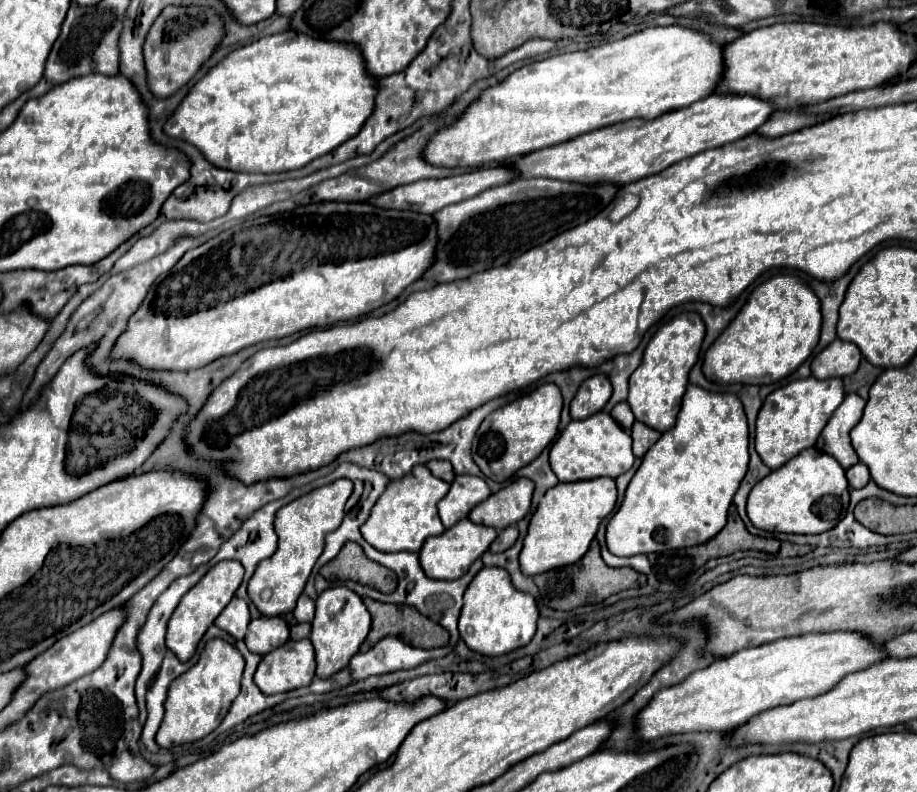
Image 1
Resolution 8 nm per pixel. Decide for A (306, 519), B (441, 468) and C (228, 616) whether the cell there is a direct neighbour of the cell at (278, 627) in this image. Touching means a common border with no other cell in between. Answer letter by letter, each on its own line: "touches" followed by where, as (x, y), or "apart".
A: touches (273, 615)
B: apart
C: touches (246, 629)

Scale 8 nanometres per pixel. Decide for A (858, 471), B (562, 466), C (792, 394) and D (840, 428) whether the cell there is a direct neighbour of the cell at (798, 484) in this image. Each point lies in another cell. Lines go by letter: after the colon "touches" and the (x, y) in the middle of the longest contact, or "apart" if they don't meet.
A: touches (847, 479)
B: apart
C: touches (791, 458)
D: touches (831, 456)

